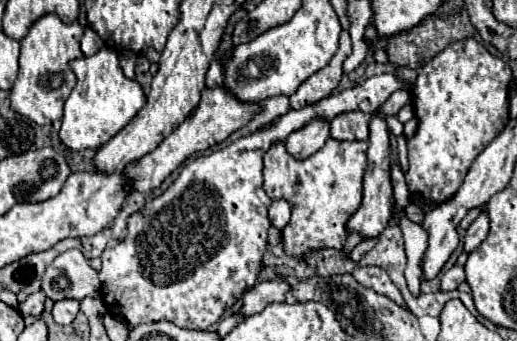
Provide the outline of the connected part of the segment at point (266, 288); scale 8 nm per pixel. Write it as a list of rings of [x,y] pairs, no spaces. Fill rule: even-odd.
[[[274,279],[274,281],[264,281],[264,283],[256,283],[252,289],[248,289],[244,295],[242,295],[242,305],[240,309],[236,309],[238,315],[242,317],[250,317],[254,313],[260,313],[268,303],[274,303],[274,301],[284,301],[286,293],[288,293],[288,285],[280,279]]]

